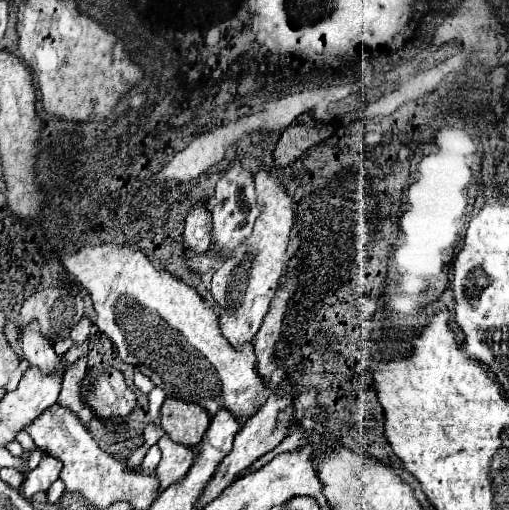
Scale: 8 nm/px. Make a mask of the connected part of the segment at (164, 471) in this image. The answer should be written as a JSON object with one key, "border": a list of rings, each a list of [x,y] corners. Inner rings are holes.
{"border":[[[167,435],[159,439],[159,449],[163,453],[159,465],[155,467],[153,475],[159,479],[159,493],[163,493],[173,483],[179,483],[191,469],[195,461],[195,453],[185,445],[173,443]]]}

